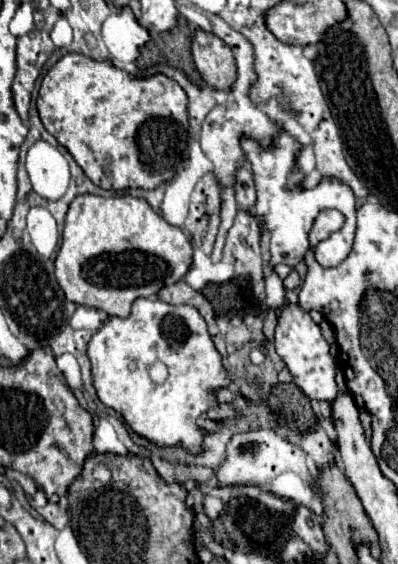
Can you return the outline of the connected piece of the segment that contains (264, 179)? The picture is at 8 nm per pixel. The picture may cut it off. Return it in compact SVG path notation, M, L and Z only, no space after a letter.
M273 120L277 126L277 136L269 146L263 146L251 136L241 136L241 148L247 156L247 162L251 164L253 180L255 180L255 190L257 190L257 202L255 202L255 212L261 218L261 230L269 234L269 268L271 276L267 278L267 306L269 308L279 308L285 304L285 288L281 284L281 278L275 274L277 264L289 264L295 266L303 260L307 248L309 248L309 230L319 216L321 210L325 208L337 208L339 212L345 214L345 228L337 230L331 234L327 240L319 242L315 246L315 256L321 266L337 266L341 264L353 246L355 238L355 194L353 190L337 180L337 178L321 178L321 182L313 188L299 188L299 184L289 186L289 178L293 176L297 168L297 158L301 150L305 148L295 136L279 122Z

